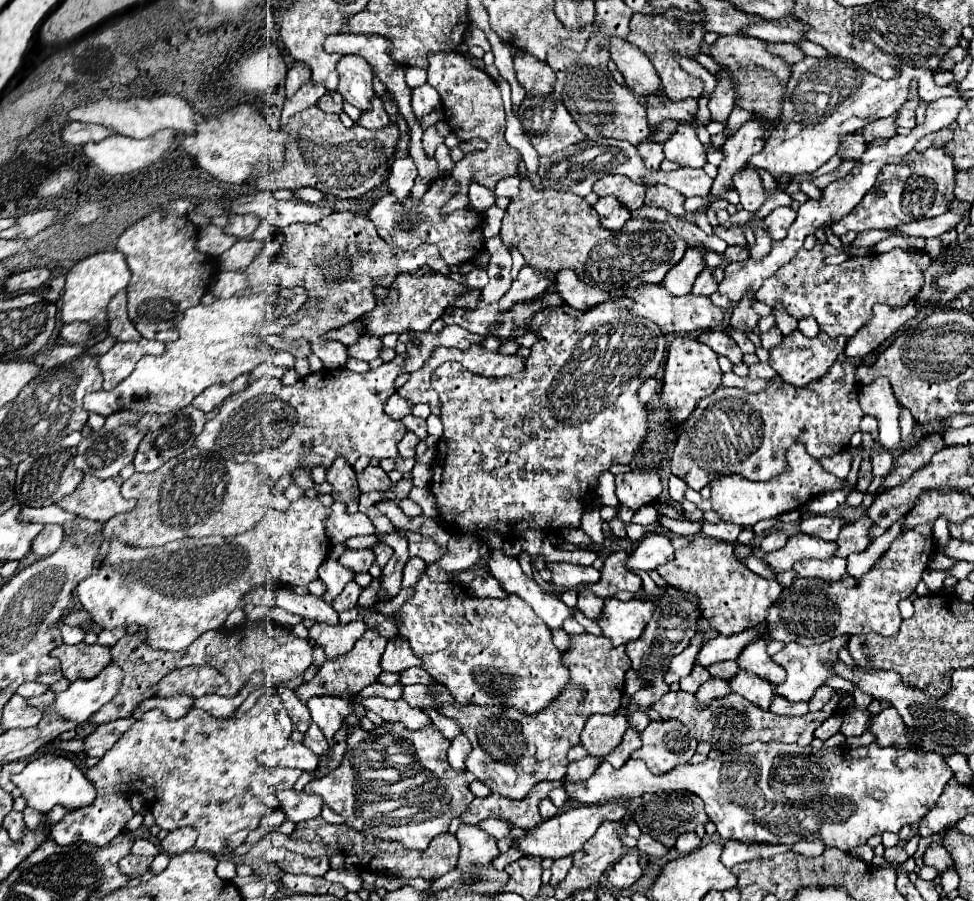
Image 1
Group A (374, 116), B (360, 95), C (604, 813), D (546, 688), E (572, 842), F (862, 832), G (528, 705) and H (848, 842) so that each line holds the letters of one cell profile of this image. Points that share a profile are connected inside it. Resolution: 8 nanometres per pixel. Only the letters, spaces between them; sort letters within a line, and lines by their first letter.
A
B
C E
D G
F H

